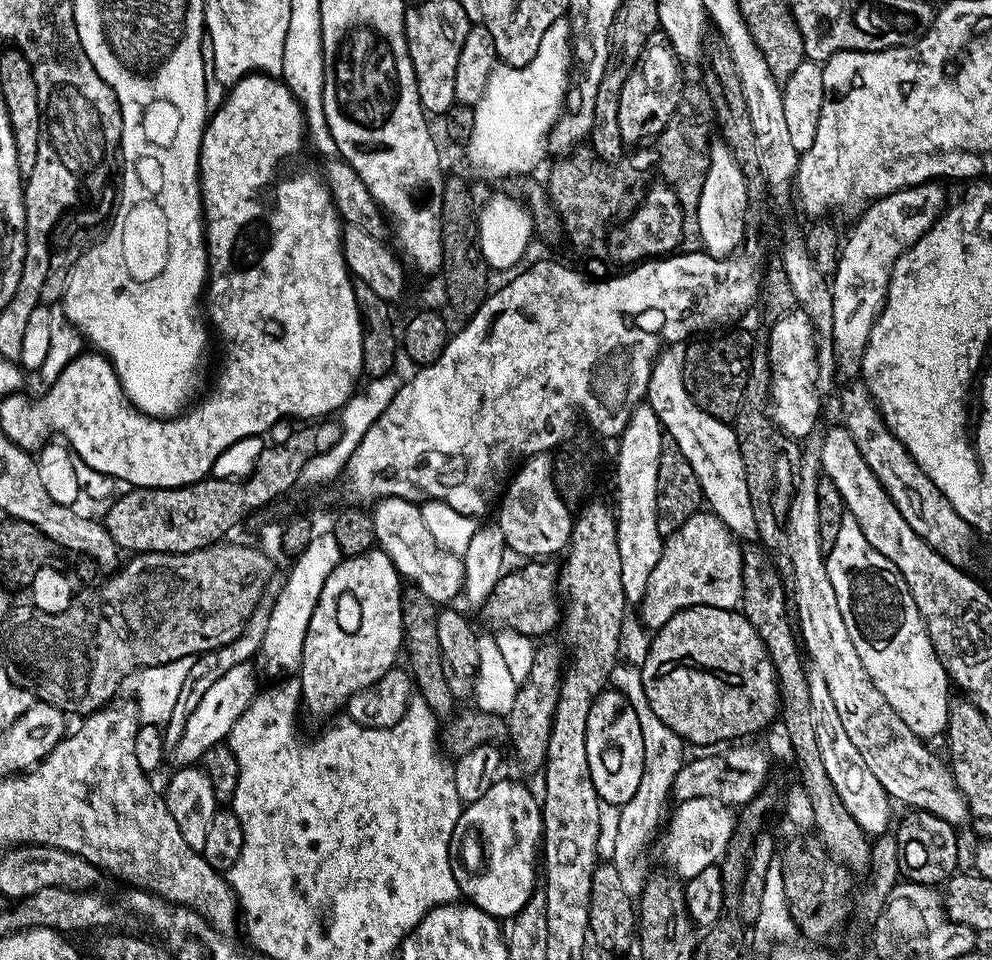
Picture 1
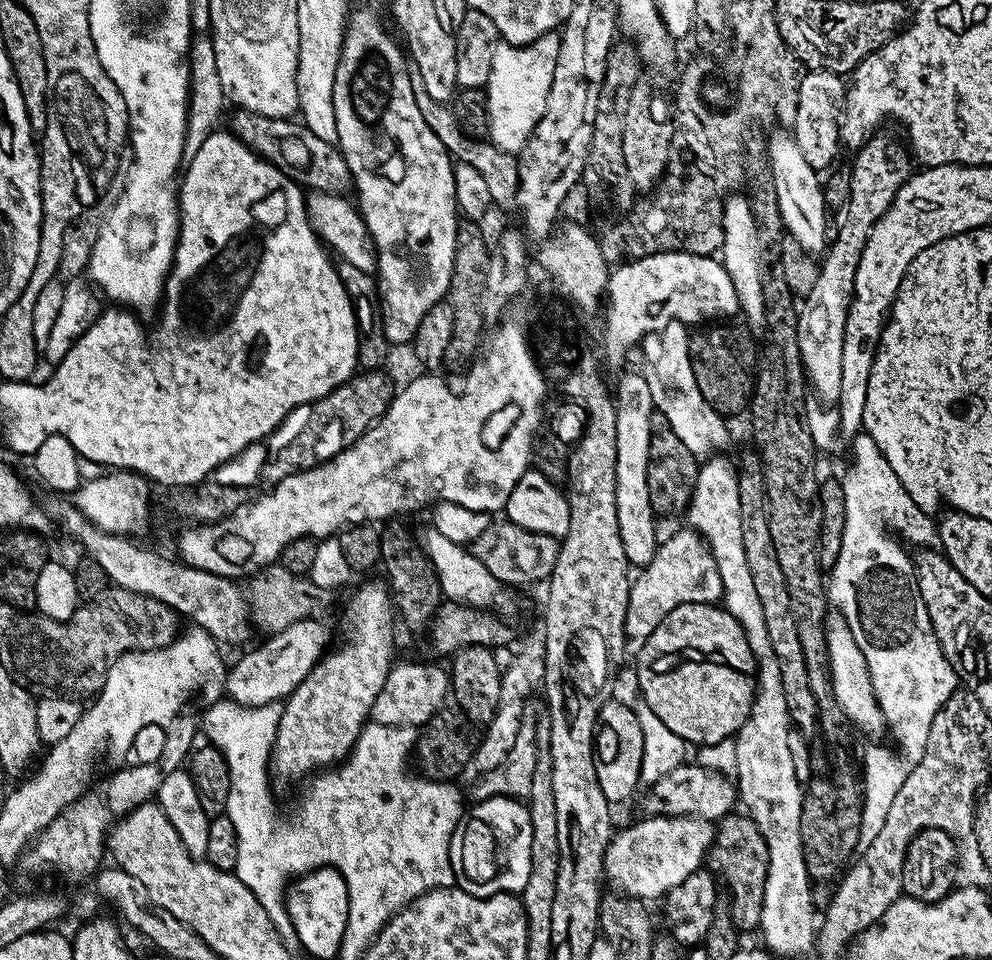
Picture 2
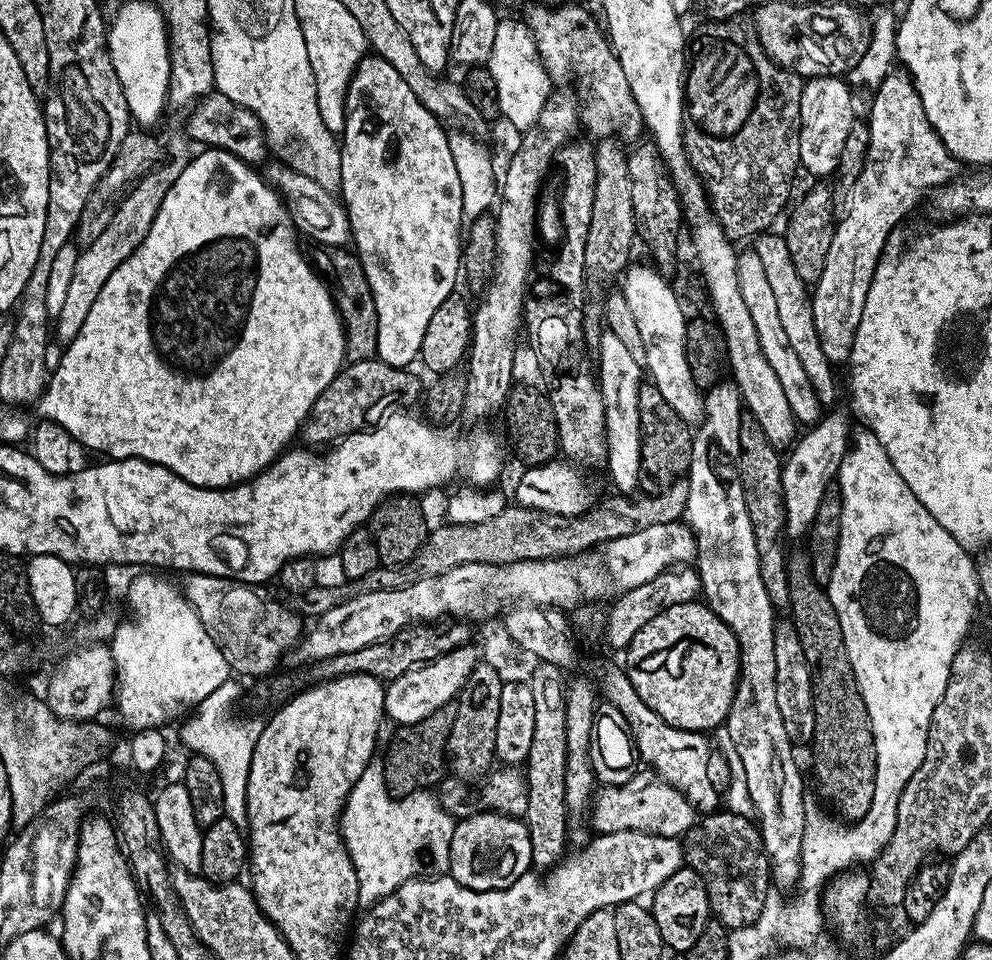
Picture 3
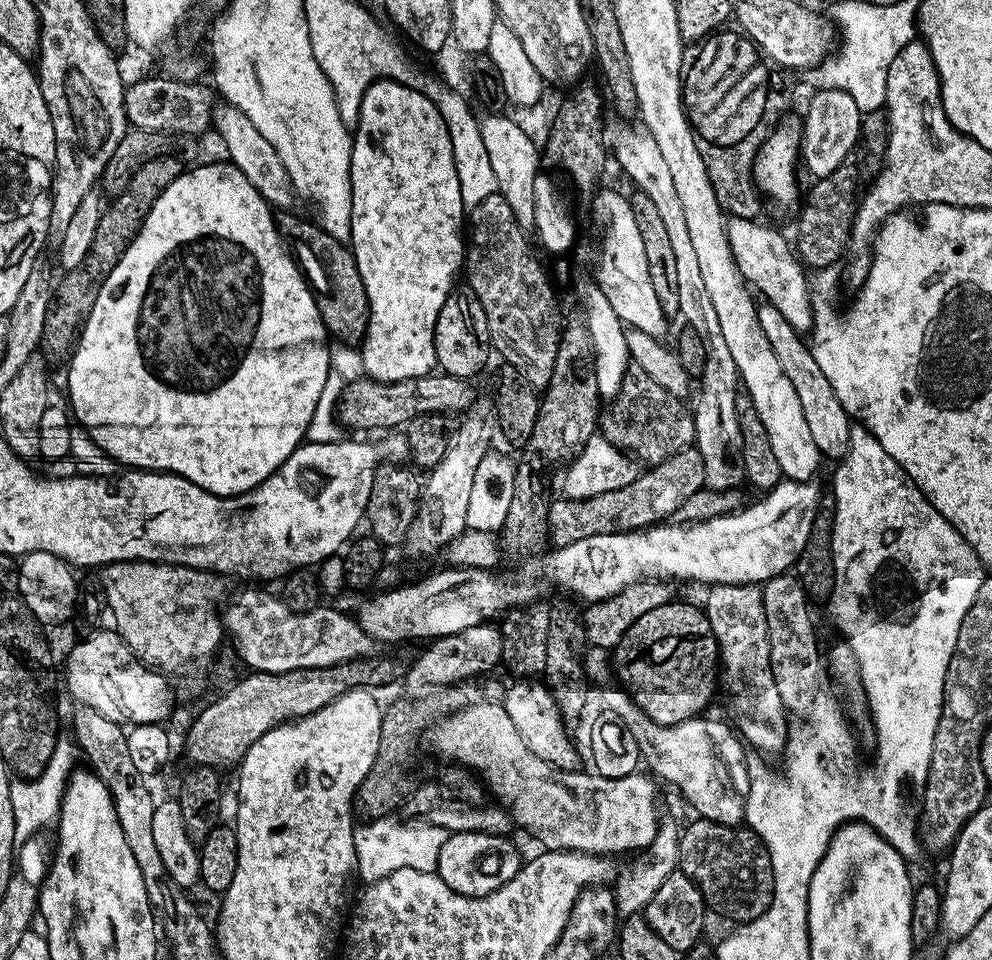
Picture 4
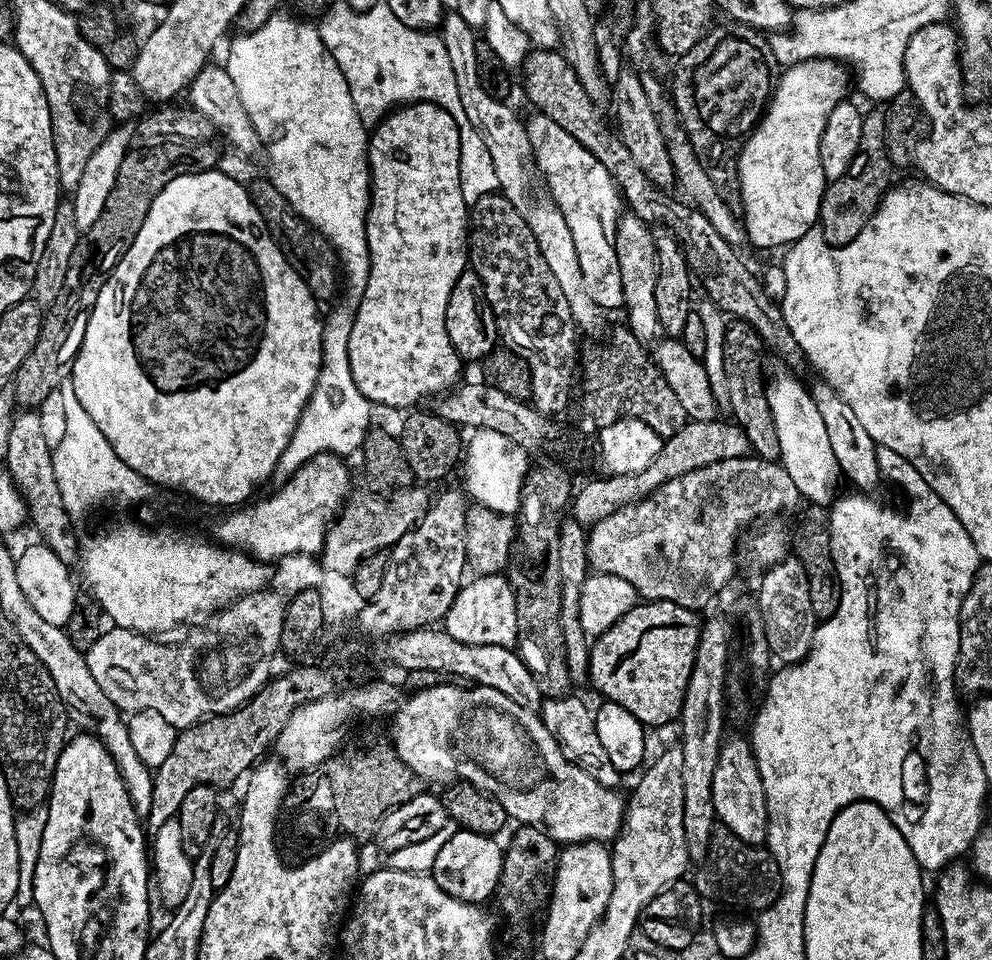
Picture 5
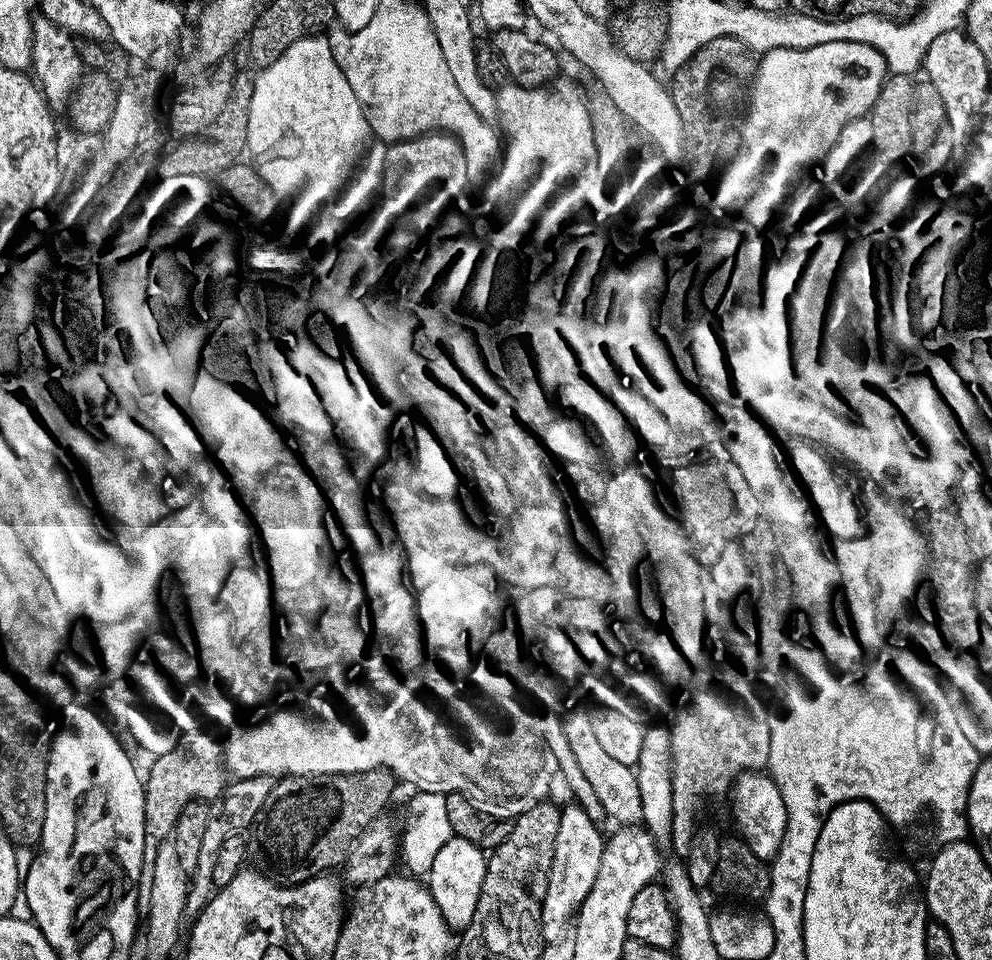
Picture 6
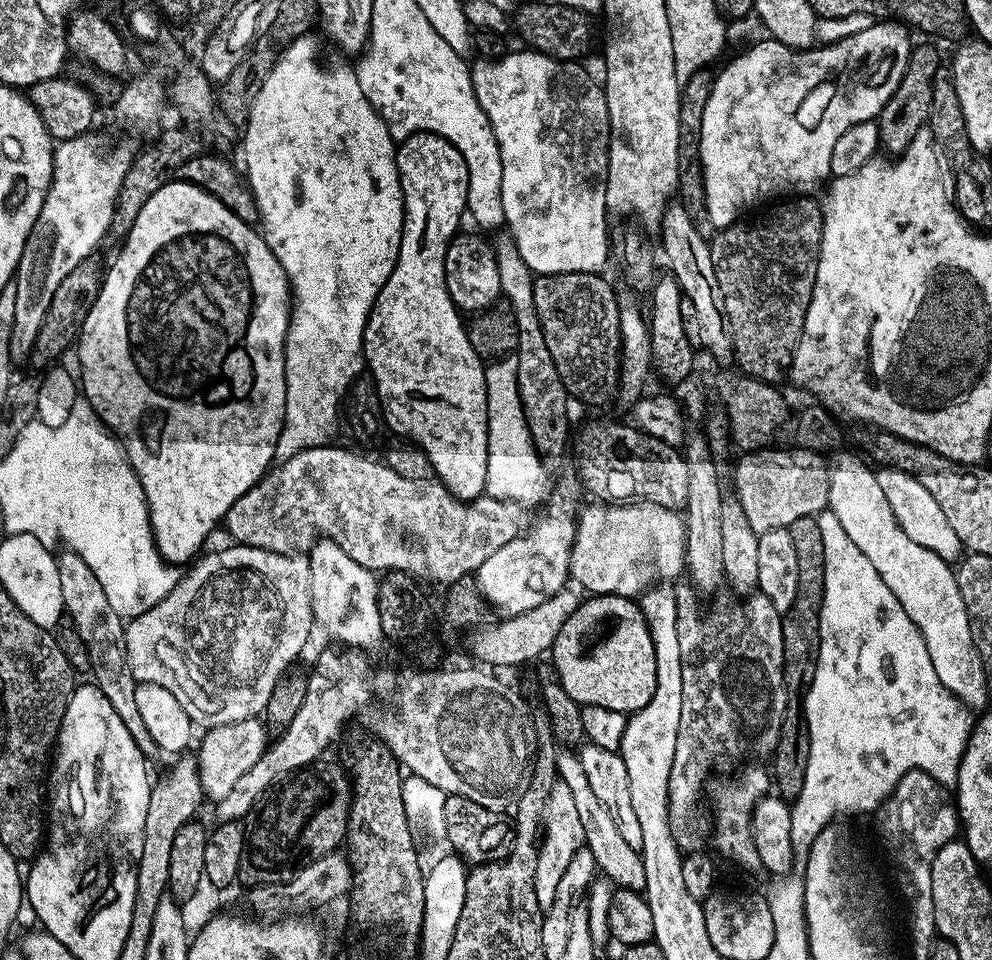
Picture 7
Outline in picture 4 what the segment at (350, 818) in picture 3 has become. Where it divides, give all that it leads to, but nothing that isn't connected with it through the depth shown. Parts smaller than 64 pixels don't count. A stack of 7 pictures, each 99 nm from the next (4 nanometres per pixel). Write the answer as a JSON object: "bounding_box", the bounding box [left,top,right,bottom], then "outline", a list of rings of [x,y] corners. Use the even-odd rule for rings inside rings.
{"bounding_box":[354,818,450,882],"outline":[[[397,818],[369,819],[354,831],[356,871],[364,882],[375,882],[386,878],[394,870],[413,868],[423,872],[436,872],[438,854],[448,841],[450,833],[434,825],[421,826],[416,822],[405,822]]]}

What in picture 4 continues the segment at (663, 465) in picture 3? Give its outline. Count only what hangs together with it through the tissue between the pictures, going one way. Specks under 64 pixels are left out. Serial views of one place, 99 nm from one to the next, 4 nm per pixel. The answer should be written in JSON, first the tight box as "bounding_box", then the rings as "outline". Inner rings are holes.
{"bounding_box":[598,363,696,466],"outline":[[[629,363],[626,374],[622,378],[620,393],[611,401],[608,413],[602,416],[598,432],[612,444],[629,450],[637,461],[653,466],[665,462],[683,448],[693,447],[696,439],[696,421],[685,401],[670,394],[662,386],[658,386],[642,370],[642,366]]]}

